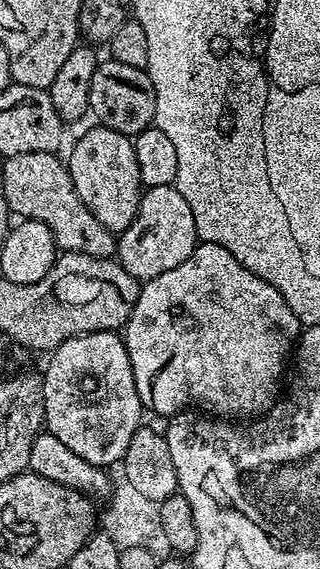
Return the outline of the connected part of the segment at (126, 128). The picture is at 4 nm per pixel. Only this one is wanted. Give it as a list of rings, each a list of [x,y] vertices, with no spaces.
[[[111,60],[101,61],[94,72],[94,80],[90,80],[88,109],[99,125],[114,132],[129,136],[142,133],[156,121],[156,93],[147,69],[130,68],[130,64]]]

